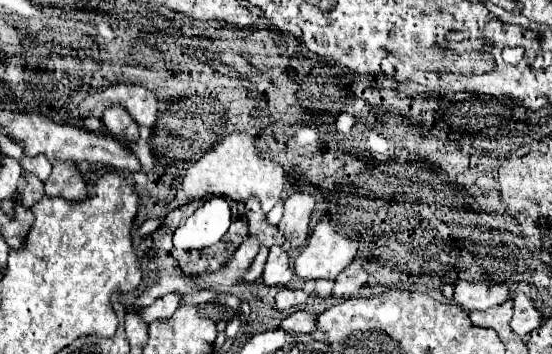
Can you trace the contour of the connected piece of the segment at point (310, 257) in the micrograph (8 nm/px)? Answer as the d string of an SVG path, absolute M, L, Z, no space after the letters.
M323 216L321 222L313 228L311 238L309 238L305 250L295 258L295 274L297 274L297 278L301 278L301 280L321 280L321 278L325 278L325 280L335 280L337 274L351 264L351 260L353 260L355 254L357 254L357 248L359 248L359 246L357 246L357 240L351 240L351 238L347 238L347 236L341 236L341 234L331 226L329 216Z

